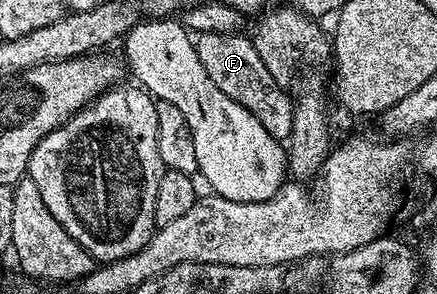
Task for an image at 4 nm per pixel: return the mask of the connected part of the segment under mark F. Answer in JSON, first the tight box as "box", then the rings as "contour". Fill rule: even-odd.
{"box":[194,33,294,142],"contour":[[[204,33],[197,37],[194,49],[200,58],[208,78],[232,98],[232,102],[240,102],[244,110],[248,110],[272,134],[272,138],[283,142],[289,141],[292,134],[292,118],[294,117],[294,101],[291,93],[276,84],[268,74],[263,59],[257,54],[251,37],[246,34]]]}

